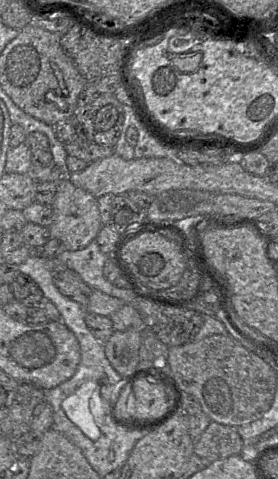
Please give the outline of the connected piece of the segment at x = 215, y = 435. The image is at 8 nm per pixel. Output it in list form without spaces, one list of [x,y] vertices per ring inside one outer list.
[[[212,421],[195,439],[194,454],[207,462],[245,454],[245,444],[236,427]]]

